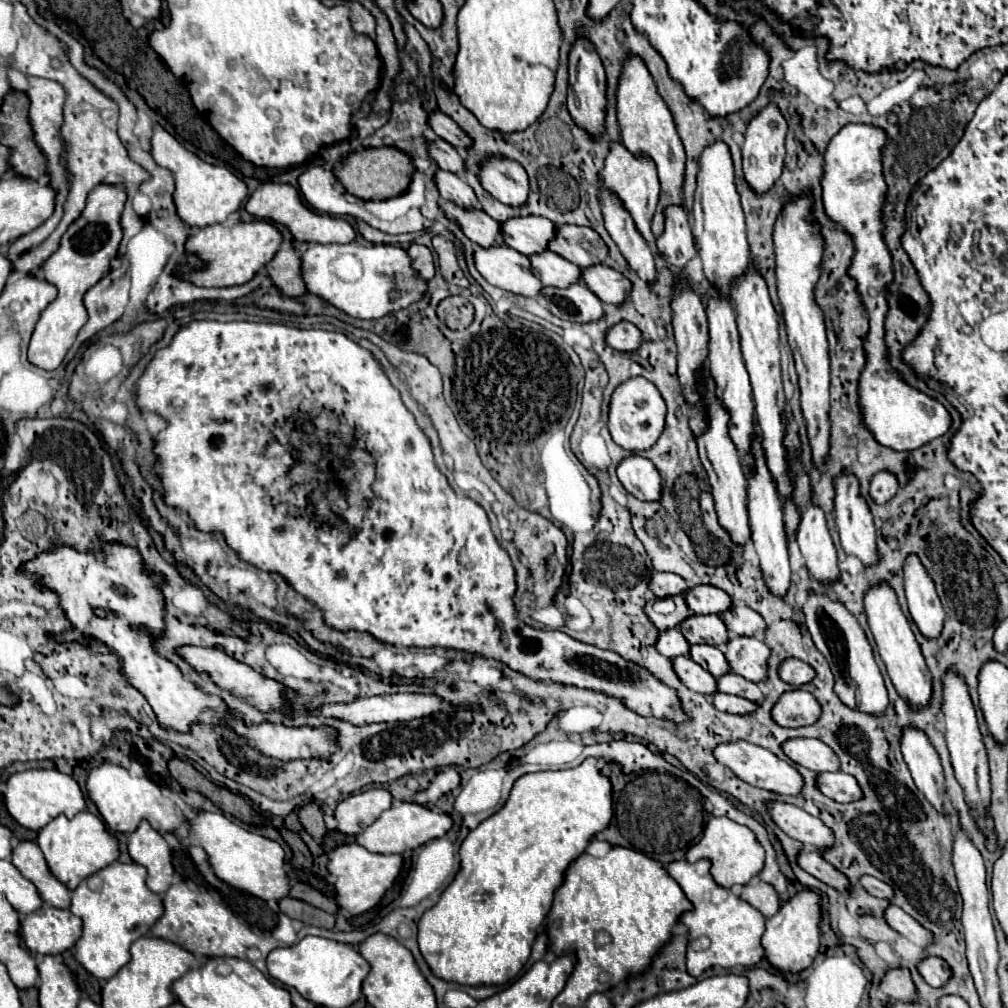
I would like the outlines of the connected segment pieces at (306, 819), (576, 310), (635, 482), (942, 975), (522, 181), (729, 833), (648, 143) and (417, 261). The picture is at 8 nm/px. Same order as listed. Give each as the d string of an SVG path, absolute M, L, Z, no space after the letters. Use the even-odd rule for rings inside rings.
M308 803L300 809L298 813L300 817L300 823L304 825L304 829L316 839L320 841L324 835L326 835L326 825L324 825L324 819L322 819L322 809L316 805L316 803Z
M574 283L566 289L544 287L540 297L544 299L546 307L564 321L592 323L604 315L602 301L584 283Z
M630 455L618 465L618 479L624 489L640 501L660 501L664 479L654 463L640 455Z
M926 957L918 965L918 971L930 987L942 987L952 977L952 971L950 971L948 963L944 963L944 959L940 959L940 957Z
M490 157L480 171L482 187L508 207L520 207L528 201L528 175L516 161Z
M710 817L702 839L694 847L690 847L686 853L686 859L692 863L702 857L712 861L710 873L712 873L714 881L726 889L730 889L732 885L746 885L764 867L764 847L760 847L760 841L756 839L754 831L750 831L748 827L736 823L728 817Z
M628 55L624 61L624 71L620 71L618 79L618 91L616 91L616 107L618 107L618 125L620 125L620 137L628 151L632 153L644 153L654 159L658 167L658 177L662 185L660 203L656 209L656 215L652 219L652 233L654 237L660 237L664 231L664 207L672 203L682 203L682 179L684 179L684 147L680 141L680 135L676 131L676 123L672 119L672 113L660 93L656 91L656 83L644 67L644 61L638 55Z
M414 243L410 249L408 249L408 255L414 259L412 267L420 273L422 279L432 279L434 273L436 273L436 265L434 265L434 255L432 251L426 247L426 245L418 245Z

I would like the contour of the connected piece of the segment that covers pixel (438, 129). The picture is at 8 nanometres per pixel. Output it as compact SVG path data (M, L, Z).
M436 111L430 115L430 127L440 139L448 141L450 145L454 145L458 149L472 147L472 139L468 139L468 135L464 135L464 131L460 131L460 127L456 127L456 121L452 121L442 111Z

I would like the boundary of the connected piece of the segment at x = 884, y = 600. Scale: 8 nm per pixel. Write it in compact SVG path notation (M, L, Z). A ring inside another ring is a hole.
M880 583L876 587L870 587L864 595L864 611L868 615L868 625L870 625L870 631L874 635L876 645L878 645L878 653L888 669L888 675L890 675L896 691L906 701L910 701L912 707L926 705L930 701L930 693L932 693L932 677L930 677L930 671L924 663L920 645L914 639L910 623L908 623L906 615L902 613L892 587L888 587L888 583Z

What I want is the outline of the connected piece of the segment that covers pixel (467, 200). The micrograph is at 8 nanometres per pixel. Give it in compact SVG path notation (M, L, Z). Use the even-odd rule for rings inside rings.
M440 169L436 173L436 183L438 183L438 191L442 199L460 203L460 207L478 207L476 193L472 191L472 187L468 187L466 179L462 179L460 175Z

